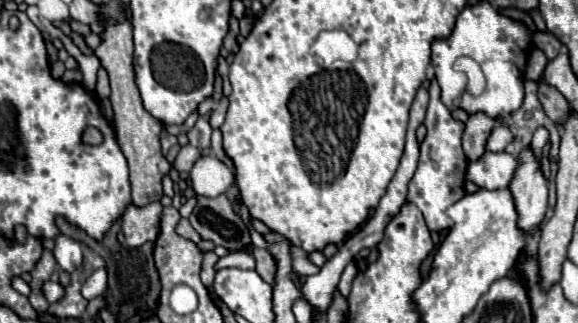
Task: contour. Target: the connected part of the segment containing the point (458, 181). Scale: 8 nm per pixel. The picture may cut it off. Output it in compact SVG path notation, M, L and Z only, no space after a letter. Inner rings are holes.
M433 79L430 83L430 104L428 112L424 118L426 126L426 138L420 144L420 160L414 178L410 180L410 192L408 200L414 202L420 212L424 214L424 220L430 230L440 232L444 228L452 226L452 220L446 216L446 208L454 202L458 202L466 192L464 192L464 182L466 182L466 166L468 160L462 152L462 132L464 132L464 122L452 118L452 112L442 104L440 100L440 87Z

